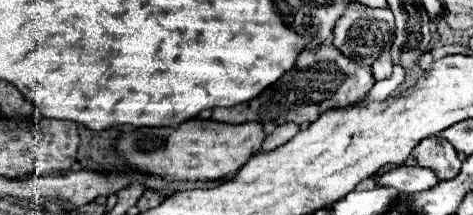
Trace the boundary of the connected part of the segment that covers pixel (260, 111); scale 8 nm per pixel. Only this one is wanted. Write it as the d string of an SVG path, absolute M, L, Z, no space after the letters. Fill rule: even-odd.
M327 44L319 46L317 50L305 50L297 62L301 62L301 66L297 64L295 70L287 72L255 100L237 104L233 108L215 108L211 118L227 124L245 124L245 122L273 122L277 126L287 122L305 124L317 120L327 110L355 104L375 84L369 66L359 66L357 62L345 58L337 48Z

